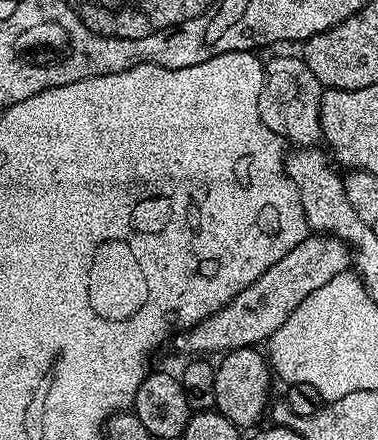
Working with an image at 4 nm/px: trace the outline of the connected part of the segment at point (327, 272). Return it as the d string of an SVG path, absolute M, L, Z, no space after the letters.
M309 234L290 254L278 258L270 270L266 270L246 290L242 290L226 306L210 314L192 328L185 328L175 337L176 348L188 354L223 354L235 348L251 348L263 345L288 318L295 308L319 287L336 275L349 271L354 256L344 241L336 236Z

